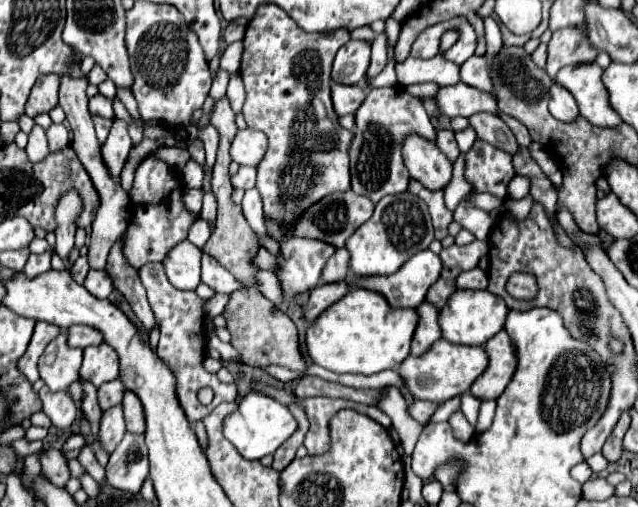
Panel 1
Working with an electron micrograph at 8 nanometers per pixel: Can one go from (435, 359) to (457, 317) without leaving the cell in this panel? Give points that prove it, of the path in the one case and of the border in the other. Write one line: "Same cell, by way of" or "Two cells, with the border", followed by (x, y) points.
Two cells, with the border (442, 338), (449, 341), (449, 343), (454, 344), (468, 346), (484, 346)

